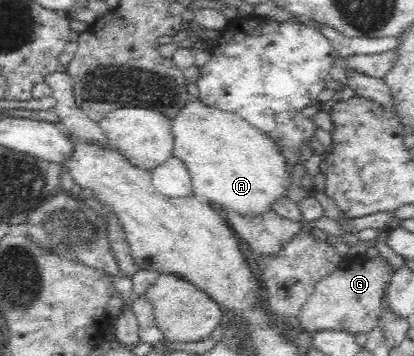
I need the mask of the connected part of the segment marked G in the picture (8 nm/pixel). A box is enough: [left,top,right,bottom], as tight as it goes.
[296,258,392,336]

